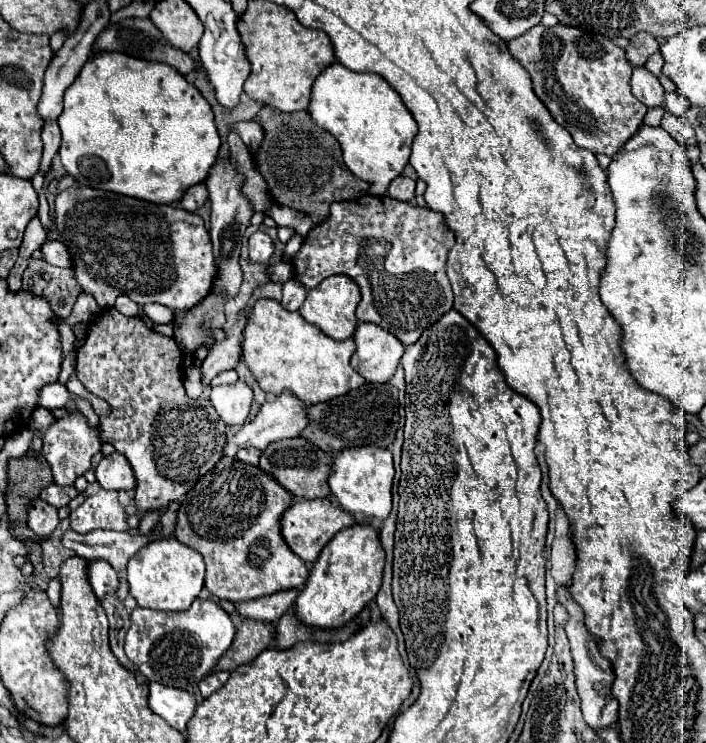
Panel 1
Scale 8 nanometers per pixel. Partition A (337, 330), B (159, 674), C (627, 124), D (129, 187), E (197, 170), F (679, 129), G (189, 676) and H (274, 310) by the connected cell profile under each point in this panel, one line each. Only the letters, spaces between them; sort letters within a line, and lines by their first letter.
A
B G
C
D E
F
H

